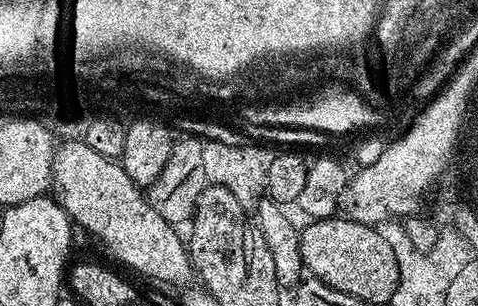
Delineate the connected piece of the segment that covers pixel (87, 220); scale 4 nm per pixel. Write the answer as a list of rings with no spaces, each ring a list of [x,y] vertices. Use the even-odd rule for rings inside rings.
[[[85,140],[63,141],[54,151],[54,167],[50,173],[52,197],[69,216],[75,227],[83,226],[94,238],[102,241],[102,246],[119,262],[119,267],[127,271],[135,270],[146,278],[155,278],[158,282],[186,282],[192,278],[190,252],[187,243],[178,235],[179,231],[166,222],[152,208],[149,197],[143,187],[137,186],[124,172],[121,161],[100,156]]]

